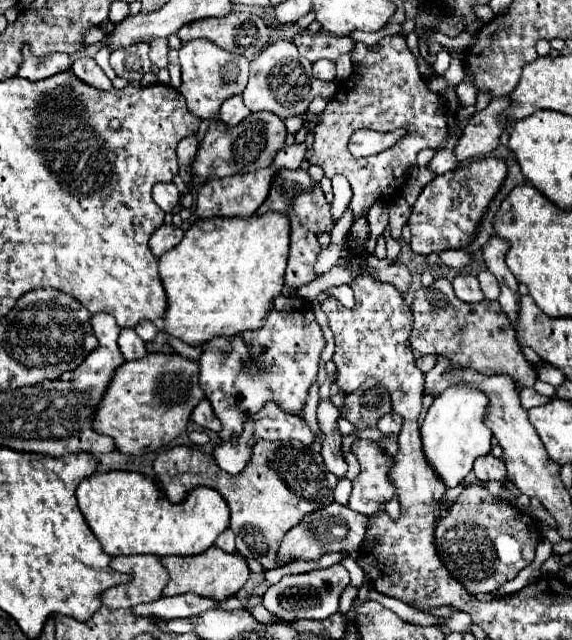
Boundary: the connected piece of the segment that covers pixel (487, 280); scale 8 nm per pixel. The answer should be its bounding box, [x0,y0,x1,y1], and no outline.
[477,270,501,300]

